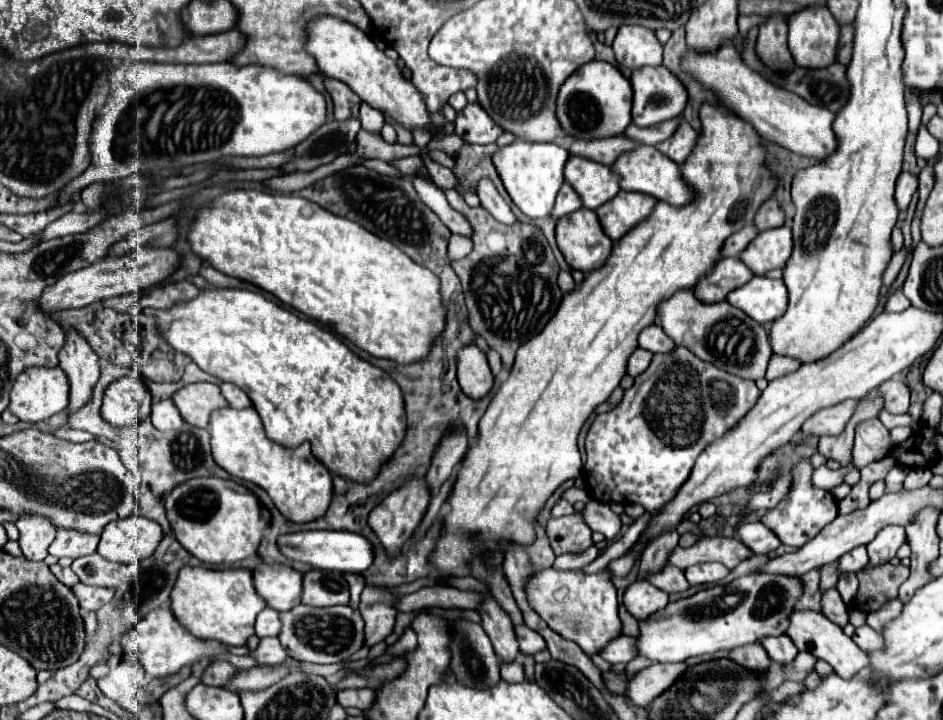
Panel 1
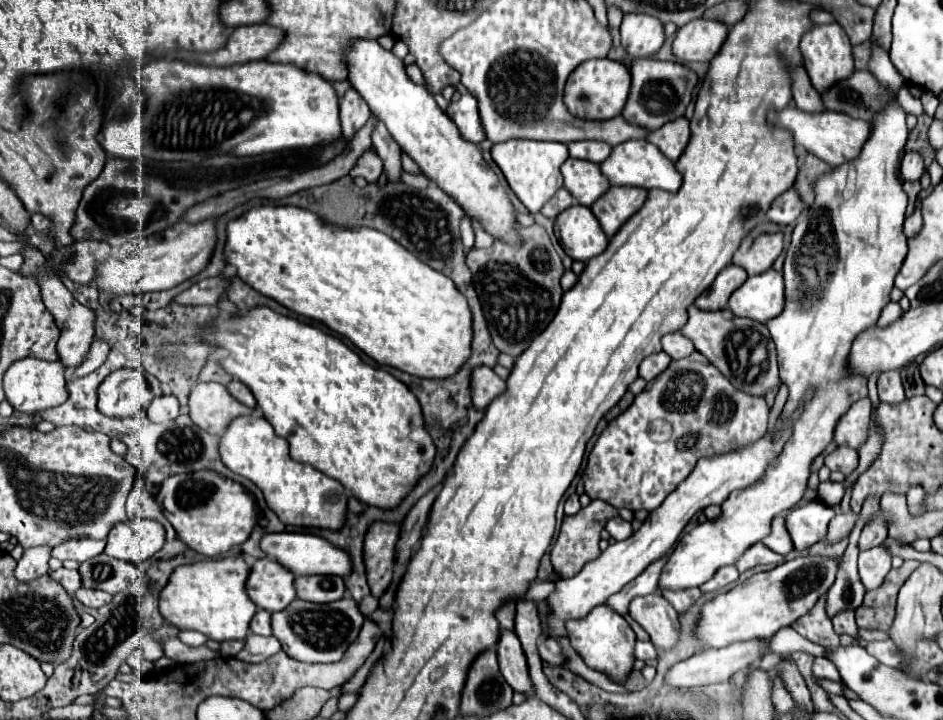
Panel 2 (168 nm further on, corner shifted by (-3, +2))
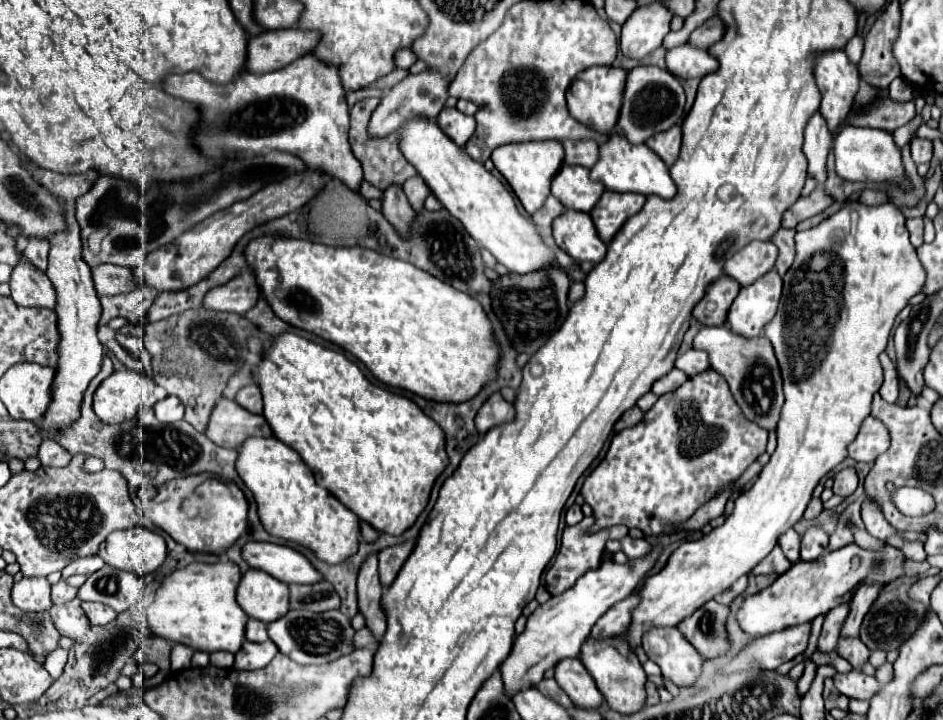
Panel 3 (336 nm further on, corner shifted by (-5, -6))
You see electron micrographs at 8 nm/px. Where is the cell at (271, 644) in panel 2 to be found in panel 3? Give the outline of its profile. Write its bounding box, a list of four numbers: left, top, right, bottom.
[233,641,277,671]

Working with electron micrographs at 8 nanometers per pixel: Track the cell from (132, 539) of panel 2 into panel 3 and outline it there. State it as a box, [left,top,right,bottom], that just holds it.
[99,527,167,575]

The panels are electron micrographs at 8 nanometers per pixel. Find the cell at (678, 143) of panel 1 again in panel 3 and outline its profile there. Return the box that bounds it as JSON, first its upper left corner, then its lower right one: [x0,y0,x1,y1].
[645,125,681,167]

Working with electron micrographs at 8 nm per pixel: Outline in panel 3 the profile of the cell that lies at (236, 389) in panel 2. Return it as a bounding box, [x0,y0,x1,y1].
[235,383,263,413]

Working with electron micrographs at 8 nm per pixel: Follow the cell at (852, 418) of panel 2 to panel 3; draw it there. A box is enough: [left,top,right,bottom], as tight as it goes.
[849,415,889,463]

